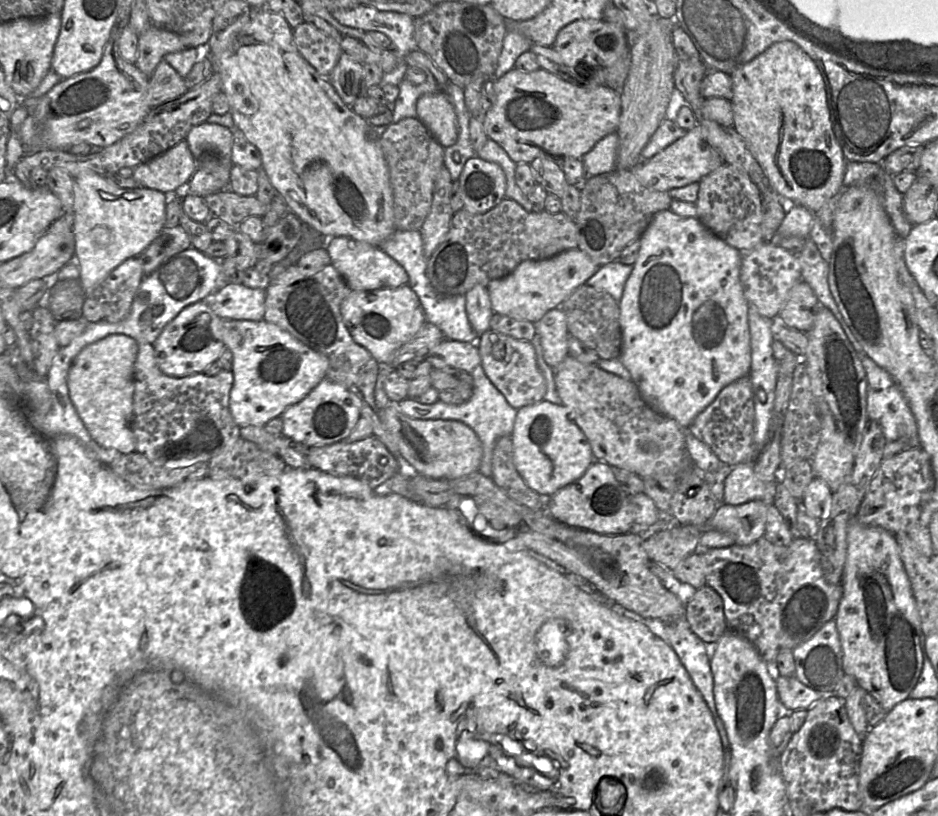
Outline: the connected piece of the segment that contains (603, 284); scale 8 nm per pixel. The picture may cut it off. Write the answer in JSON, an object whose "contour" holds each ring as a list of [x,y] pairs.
{"contour":[[[615,261],[600,267],[597,273],[586,282],[586,285],[610,294],[620,304],[632,270],[633,265],[624,265]]]}

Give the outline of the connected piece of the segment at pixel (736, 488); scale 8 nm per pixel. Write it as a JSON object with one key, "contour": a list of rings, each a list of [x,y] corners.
{"contour":[[[754,463],[735,466],[725,479],[723,504],[741,505],[750,501],[773,503],[777,482],[763,482],[754,472]]]}

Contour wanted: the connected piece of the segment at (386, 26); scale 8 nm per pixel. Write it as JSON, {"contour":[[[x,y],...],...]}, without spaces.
{"contour":[[[361,4],[354,8],[337,9],[331,15],[340,24],[363,32],[380,32],[392,43],[396,54],[406,56],[418,49],[415,41],[414,18],[408,14],[379,10]]]}

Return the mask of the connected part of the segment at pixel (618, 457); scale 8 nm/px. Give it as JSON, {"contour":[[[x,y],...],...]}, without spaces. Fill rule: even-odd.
{"contour":[[[568,355],[564,361],[557,367],[555,371],[555,384],[557,392],[562,399],[563,405],[568,408],[569,419],[572,418],[572,422],[575,422],[577,426],[583,431],[588,438],[594,458],[597,461],[602,461],[610,465],[614,469],[626,470],[634,473],[641,478],[646,477],[660,477],[660,476],[680,476],[682,473],[693,467],[692,460],[687,450],[686,438],[684,434],[684,428],[682,428],[674,419],[658,413],[652,409],[642,398],[637,385],[632,380],[625,380],[617,375],[608,373],[597,365],[583,364]]]}

